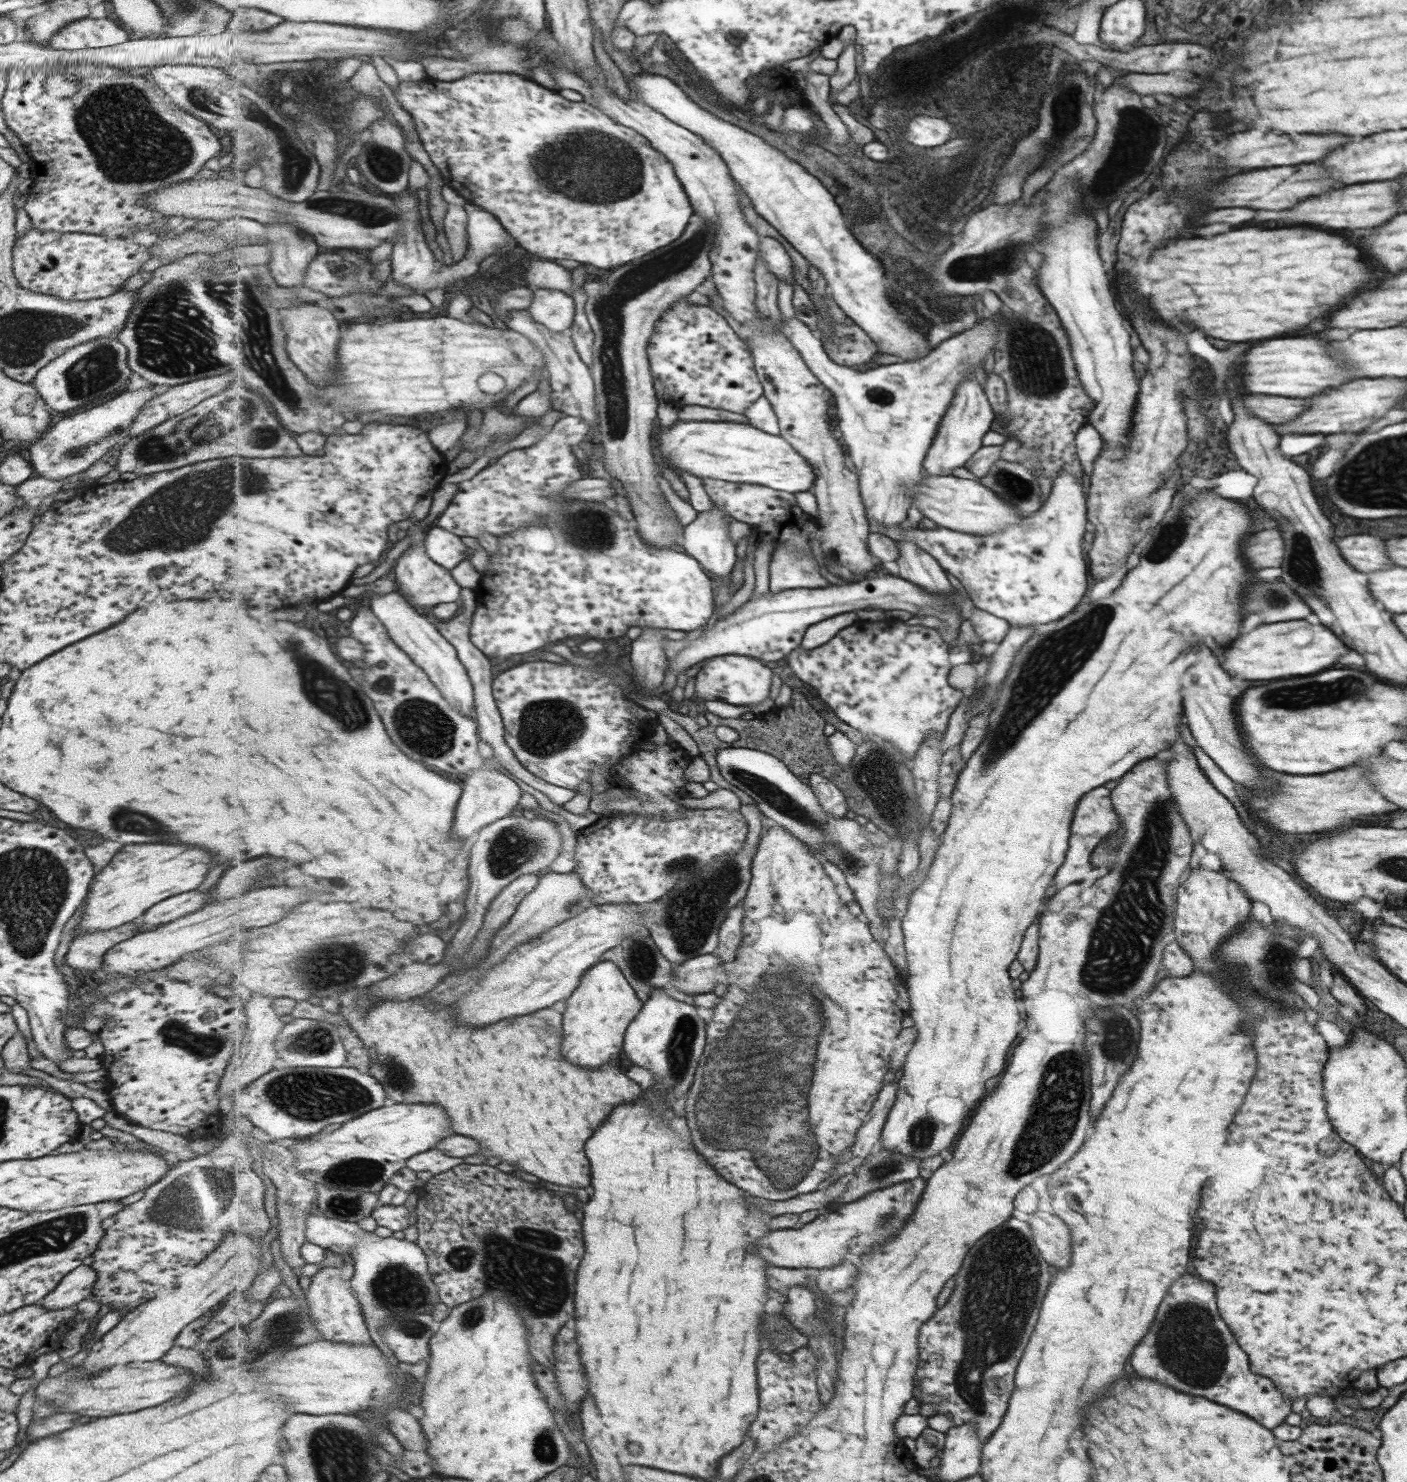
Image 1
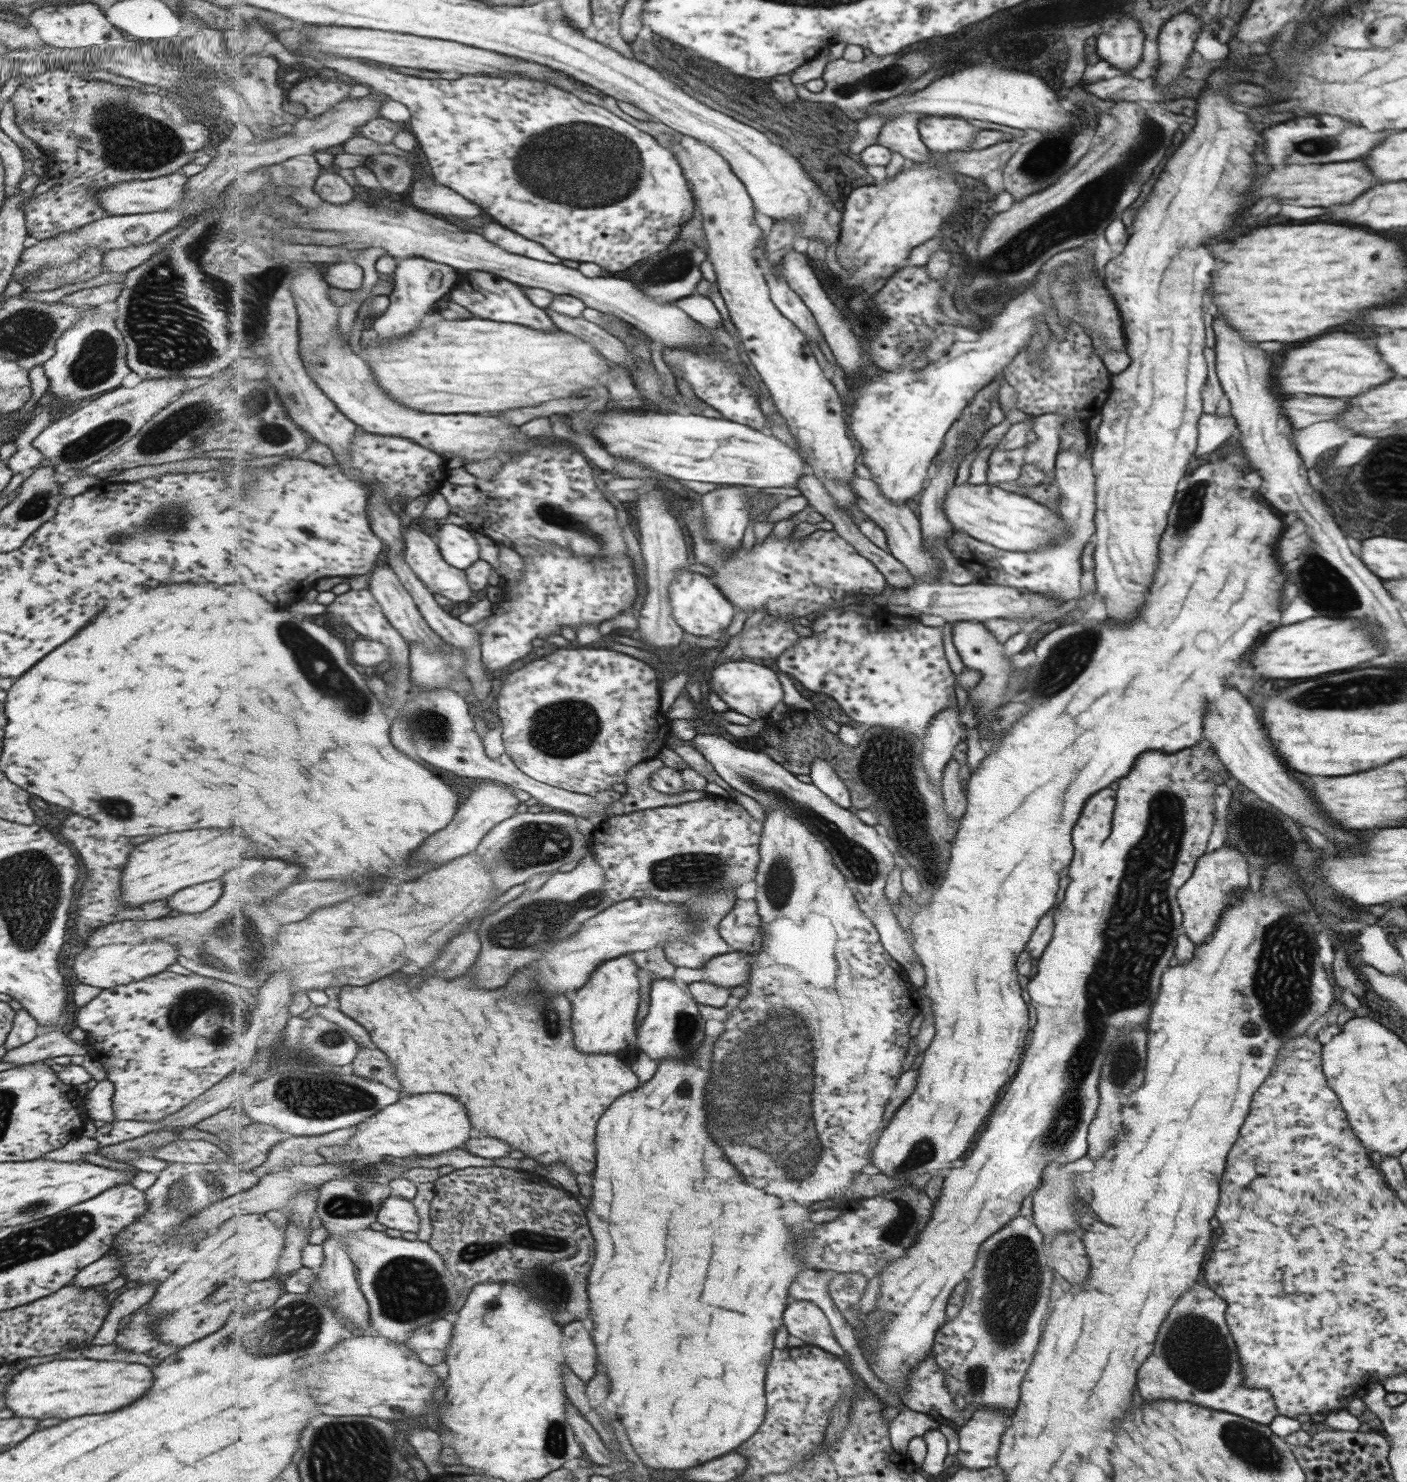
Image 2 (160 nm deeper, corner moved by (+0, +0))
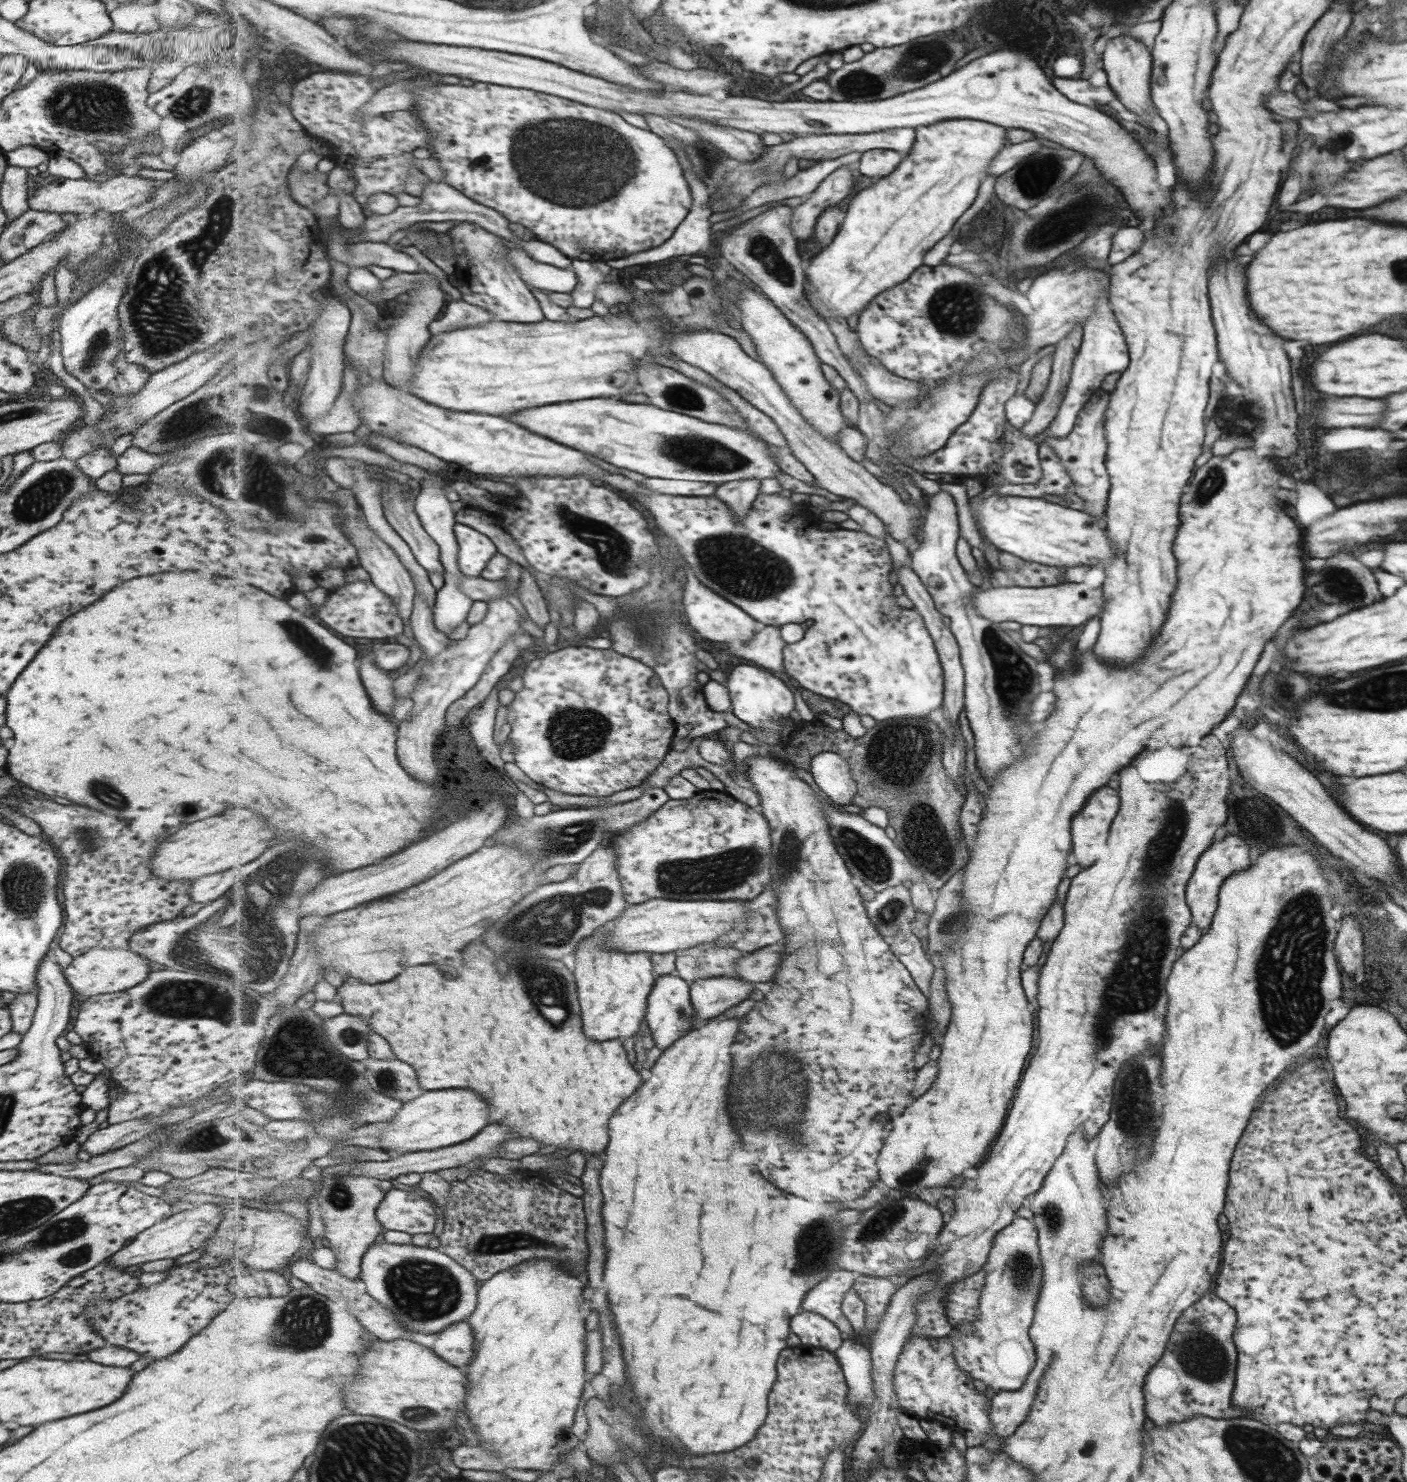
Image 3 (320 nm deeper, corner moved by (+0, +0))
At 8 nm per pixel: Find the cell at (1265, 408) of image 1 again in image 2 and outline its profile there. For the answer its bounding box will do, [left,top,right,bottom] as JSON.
[1285,396,1347,428]

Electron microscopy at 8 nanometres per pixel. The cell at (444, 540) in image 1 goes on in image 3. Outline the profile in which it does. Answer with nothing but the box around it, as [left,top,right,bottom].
[455,523,498,577]

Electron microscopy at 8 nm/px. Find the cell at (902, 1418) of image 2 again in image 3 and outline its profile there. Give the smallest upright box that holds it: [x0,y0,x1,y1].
[801,1270,857,1339]

